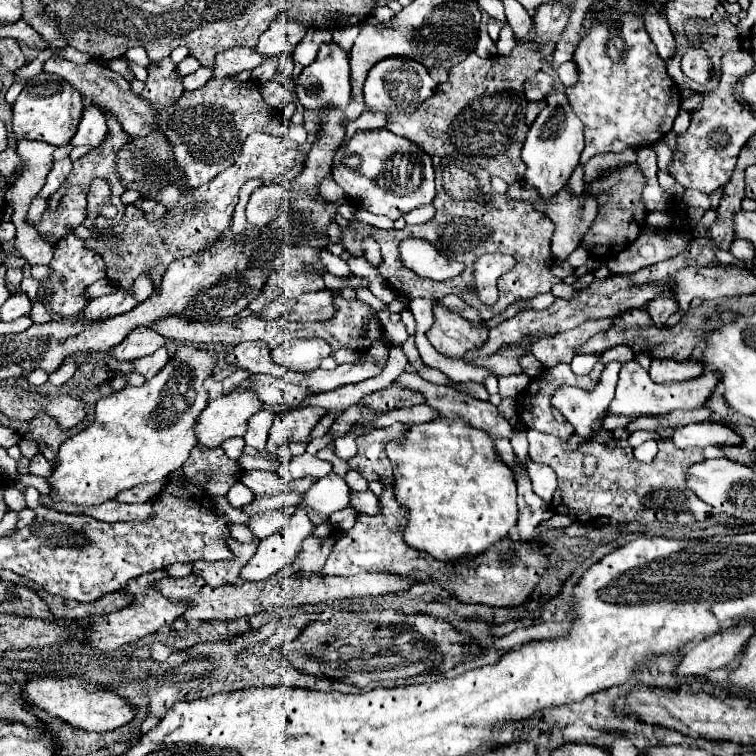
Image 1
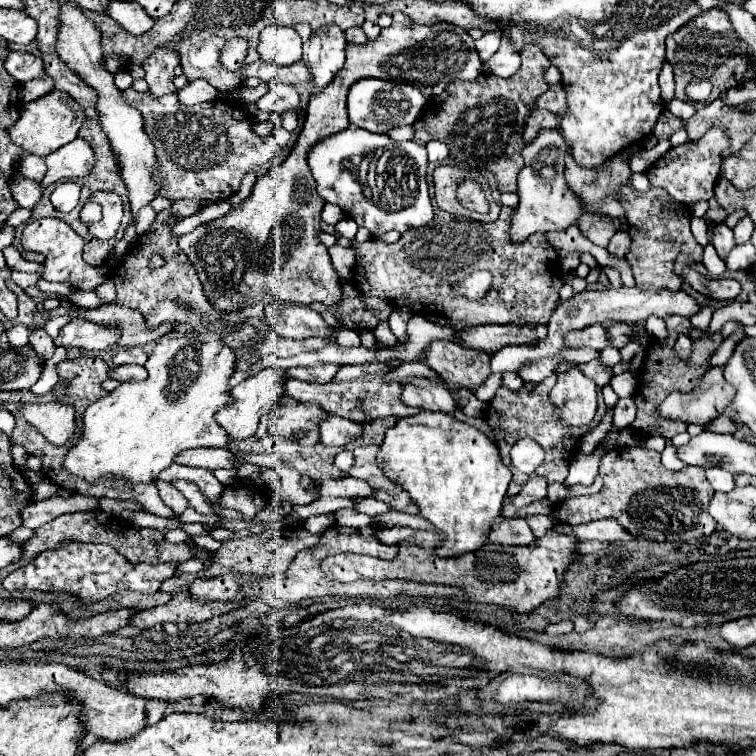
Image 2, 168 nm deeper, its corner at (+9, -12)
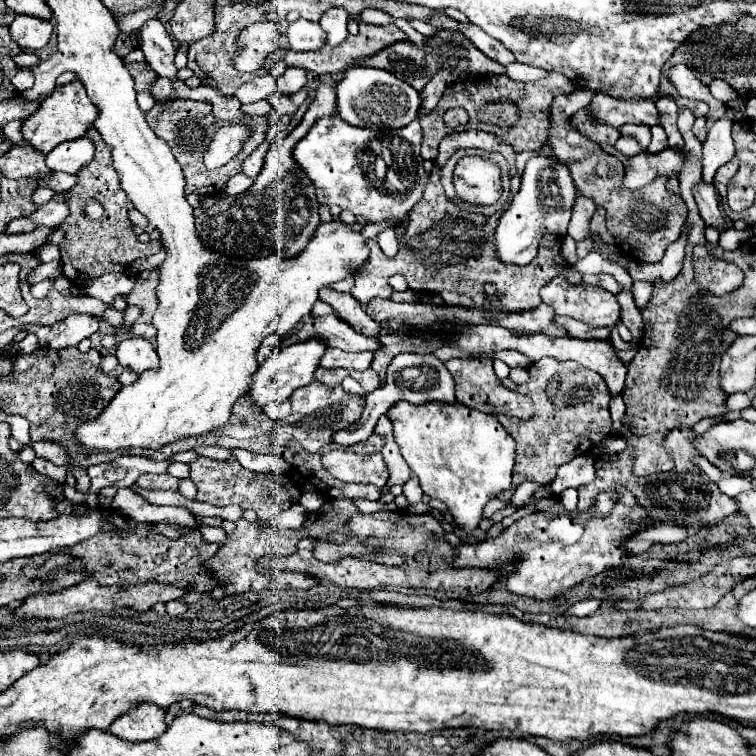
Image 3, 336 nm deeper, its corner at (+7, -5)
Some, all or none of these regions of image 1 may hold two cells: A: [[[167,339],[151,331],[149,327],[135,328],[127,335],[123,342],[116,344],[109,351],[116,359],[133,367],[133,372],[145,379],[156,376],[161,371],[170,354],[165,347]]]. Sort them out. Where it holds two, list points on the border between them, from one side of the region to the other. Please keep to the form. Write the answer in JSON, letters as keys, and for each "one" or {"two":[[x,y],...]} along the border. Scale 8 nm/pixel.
{"A":{"two":[[163,346],[158,347],[148,355],[134,359],[129,364]]}}

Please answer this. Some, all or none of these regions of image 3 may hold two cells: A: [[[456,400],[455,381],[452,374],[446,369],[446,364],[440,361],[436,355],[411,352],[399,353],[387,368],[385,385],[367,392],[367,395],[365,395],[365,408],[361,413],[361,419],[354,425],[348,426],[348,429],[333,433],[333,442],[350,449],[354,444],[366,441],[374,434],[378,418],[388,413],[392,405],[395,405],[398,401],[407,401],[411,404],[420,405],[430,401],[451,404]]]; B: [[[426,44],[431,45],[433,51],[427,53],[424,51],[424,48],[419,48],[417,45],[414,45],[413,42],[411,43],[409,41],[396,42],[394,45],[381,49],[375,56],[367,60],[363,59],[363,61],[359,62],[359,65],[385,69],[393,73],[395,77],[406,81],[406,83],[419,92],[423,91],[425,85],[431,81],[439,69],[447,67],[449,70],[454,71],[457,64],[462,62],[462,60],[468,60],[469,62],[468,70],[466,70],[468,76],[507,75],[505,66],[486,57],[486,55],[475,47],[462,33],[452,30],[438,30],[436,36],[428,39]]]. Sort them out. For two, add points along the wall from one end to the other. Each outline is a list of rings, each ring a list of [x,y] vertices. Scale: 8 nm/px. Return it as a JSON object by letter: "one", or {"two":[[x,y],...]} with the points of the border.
{"A":"one","B":"one"}

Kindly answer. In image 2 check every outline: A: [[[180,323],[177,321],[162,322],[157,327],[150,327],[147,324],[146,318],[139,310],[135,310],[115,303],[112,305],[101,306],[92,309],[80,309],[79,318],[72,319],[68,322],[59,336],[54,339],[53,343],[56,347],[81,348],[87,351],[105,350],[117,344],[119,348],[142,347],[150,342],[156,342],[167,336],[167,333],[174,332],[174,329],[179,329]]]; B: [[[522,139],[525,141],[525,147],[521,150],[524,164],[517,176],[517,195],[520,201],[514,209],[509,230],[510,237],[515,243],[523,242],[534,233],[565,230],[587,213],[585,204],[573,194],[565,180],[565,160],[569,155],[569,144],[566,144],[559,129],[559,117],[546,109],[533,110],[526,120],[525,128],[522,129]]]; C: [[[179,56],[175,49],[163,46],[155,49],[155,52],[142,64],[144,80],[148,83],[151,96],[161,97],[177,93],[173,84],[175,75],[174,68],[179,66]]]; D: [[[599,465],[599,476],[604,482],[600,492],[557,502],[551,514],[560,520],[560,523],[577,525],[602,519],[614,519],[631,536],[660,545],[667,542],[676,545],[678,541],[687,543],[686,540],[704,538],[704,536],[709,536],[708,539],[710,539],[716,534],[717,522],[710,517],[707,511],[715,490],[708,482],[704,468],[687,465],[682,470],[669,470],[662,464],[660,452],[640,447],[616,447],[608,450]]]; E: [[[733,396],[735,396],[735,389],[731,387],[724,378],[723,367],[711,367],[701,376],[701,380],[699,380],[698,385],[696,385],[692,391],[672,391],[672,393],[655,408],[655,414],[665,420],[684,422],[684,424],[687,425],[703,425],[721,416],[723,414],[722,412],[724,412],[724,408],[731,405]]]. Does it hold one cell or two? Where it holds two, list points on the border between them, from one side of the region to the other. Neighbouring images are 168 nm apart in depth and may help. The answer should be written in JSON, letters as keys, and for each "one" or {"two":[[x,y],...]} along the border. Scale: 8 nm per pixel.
{"A":{"two":[[79,318],[82,317],[105,326],[116,326],[118,328],[117,343]]},"B":{"two":[[558,128],[542,127],[530,141],[525,143]]},"C":"one","D":"one","E":"one"}

